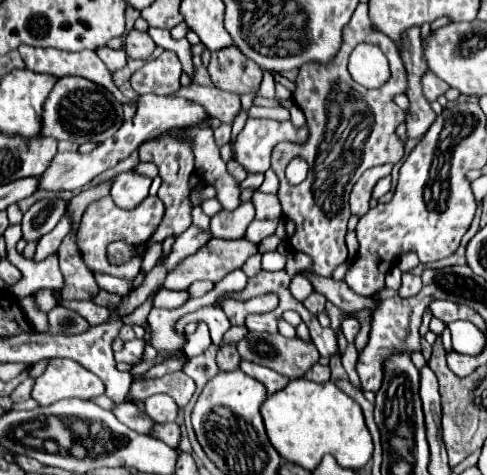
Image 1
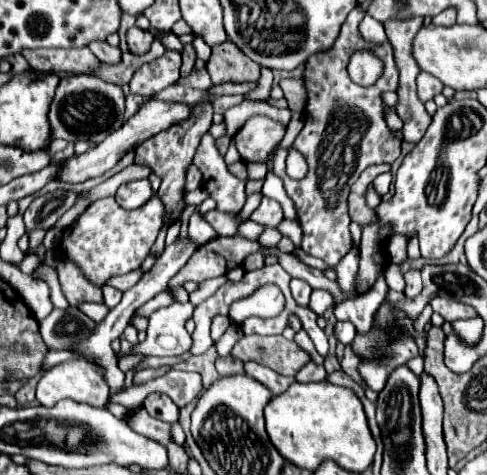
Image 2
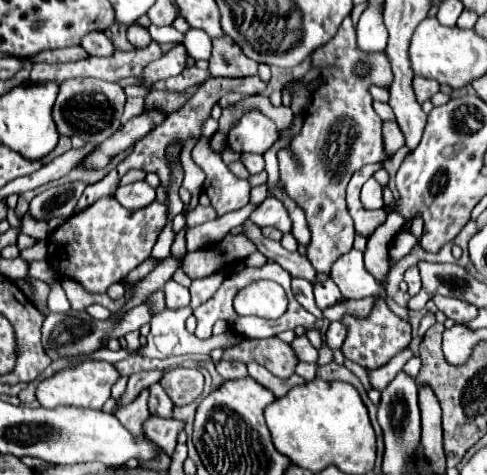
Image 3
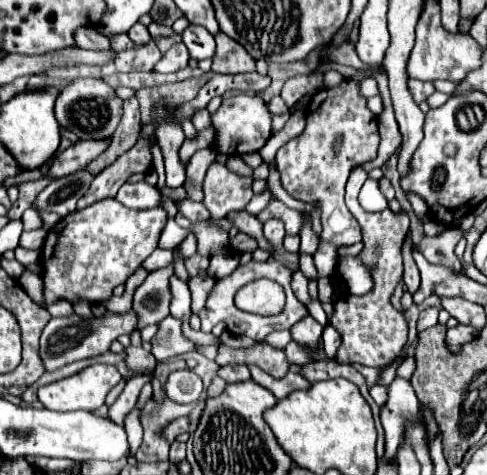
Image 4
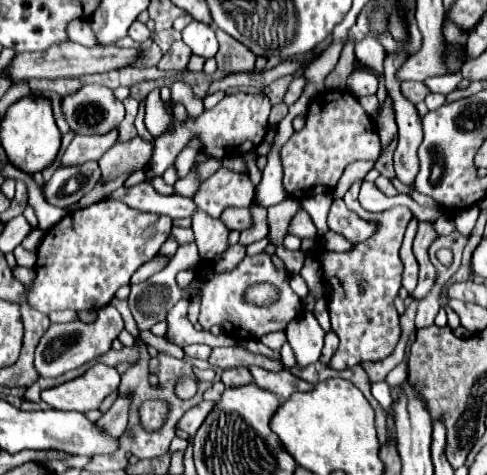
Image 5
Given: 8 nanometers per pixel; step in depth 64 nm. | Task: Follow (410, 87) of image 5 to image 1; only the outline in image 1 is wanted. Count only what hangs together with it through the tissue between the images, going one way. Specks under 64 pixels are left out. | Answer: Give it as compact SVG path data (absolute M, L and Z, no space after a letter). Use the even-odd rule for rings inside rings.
M426 72L422 78L422 88L424 88L424 96L434 102L438 100L438 96L442 96L450 86L444 84L444 80L440 80L434 72Z

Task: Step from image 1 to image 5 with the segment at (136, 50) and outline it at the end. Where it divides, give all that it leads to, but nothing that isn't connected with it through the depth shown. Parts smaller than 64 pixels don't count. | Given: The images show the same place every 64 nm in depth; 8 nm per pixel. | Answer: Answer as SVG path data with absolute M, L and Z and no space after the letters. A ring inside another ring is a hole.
M134 22L132 26L130 26L130 30L128 30L128 36L134 40L134 42L146 42L148 38L150 38L150 30L146 28L146 24L142 24L142 22Z

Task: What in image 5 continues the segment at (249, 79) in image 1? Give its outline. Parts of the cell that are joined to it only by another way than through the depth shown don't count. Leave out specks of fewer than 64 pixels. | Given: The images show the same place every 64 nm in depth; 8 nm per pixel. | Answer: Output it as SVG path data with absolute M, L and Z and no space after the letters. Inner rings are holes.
M216 28L216 38L220 44L220 50L216 54L218 70L222 72L252 72L254 70L256 56L252 56L252 52L244 48L244 44L240 44L238 40L232 40L232 36L228 36L226 32L220 32L218 28Z

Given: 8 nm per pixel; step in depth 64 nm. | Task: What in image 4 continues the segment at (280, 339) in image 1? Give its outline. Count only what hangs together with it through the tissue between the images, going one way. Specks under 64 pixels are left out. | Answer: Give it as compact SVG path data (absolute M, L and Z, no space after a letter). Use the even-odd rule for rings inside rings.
M256 342L252 348L226 348L220 346L218 348L218 356L216 356L216 364L218 366L226 366L226 364L258 364L264 372L272 374L274 378L282 378L288 368L290 362L286 360L286 354L282 348L274 348L266 342Z

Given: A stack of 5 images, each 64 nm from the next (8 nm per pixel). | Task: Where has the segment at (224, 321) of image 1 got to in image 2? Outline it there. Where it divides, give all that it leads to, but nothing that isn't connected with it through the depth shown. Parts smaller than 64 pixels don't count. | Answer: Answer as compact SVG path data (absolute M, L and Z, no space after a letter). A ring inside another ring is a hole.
M216 316L216 318L212 320L212 340L218 342L218 338L226 332L228 326L230 326L230 320L228 320L226 316Z

